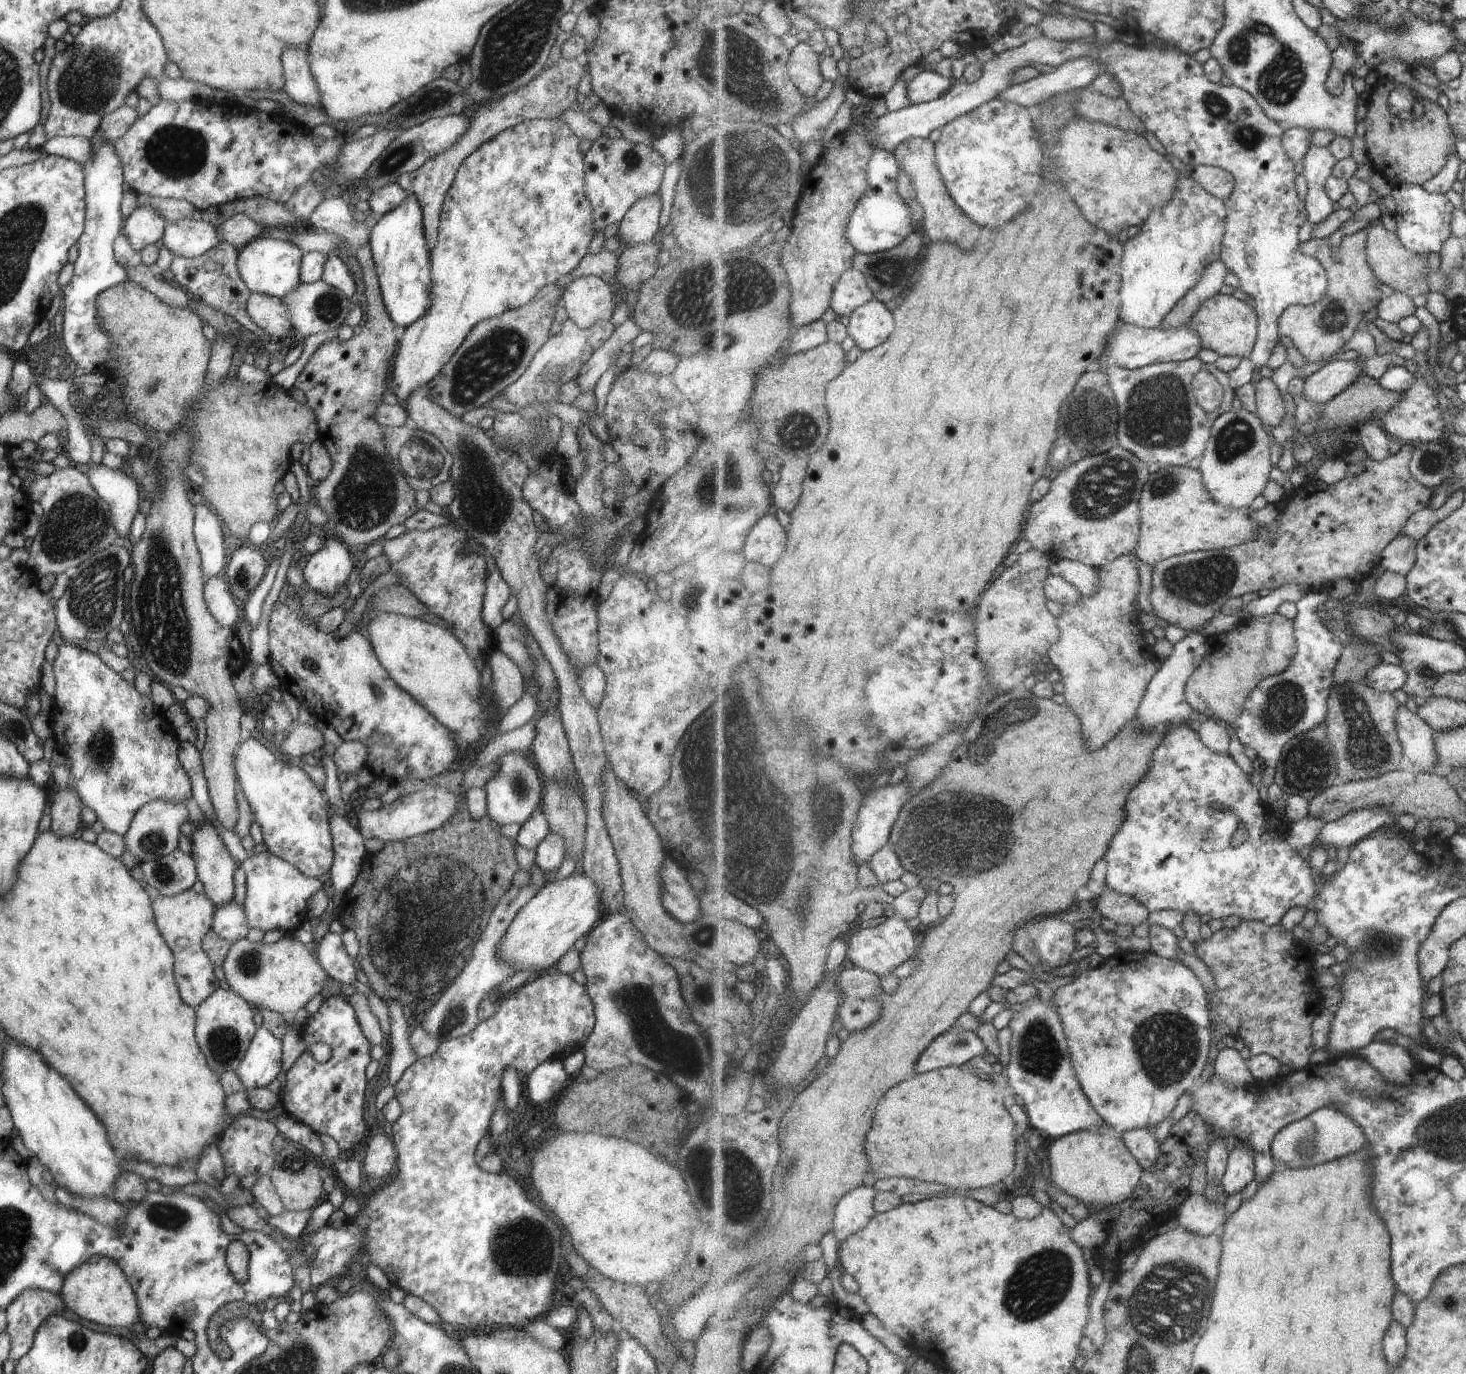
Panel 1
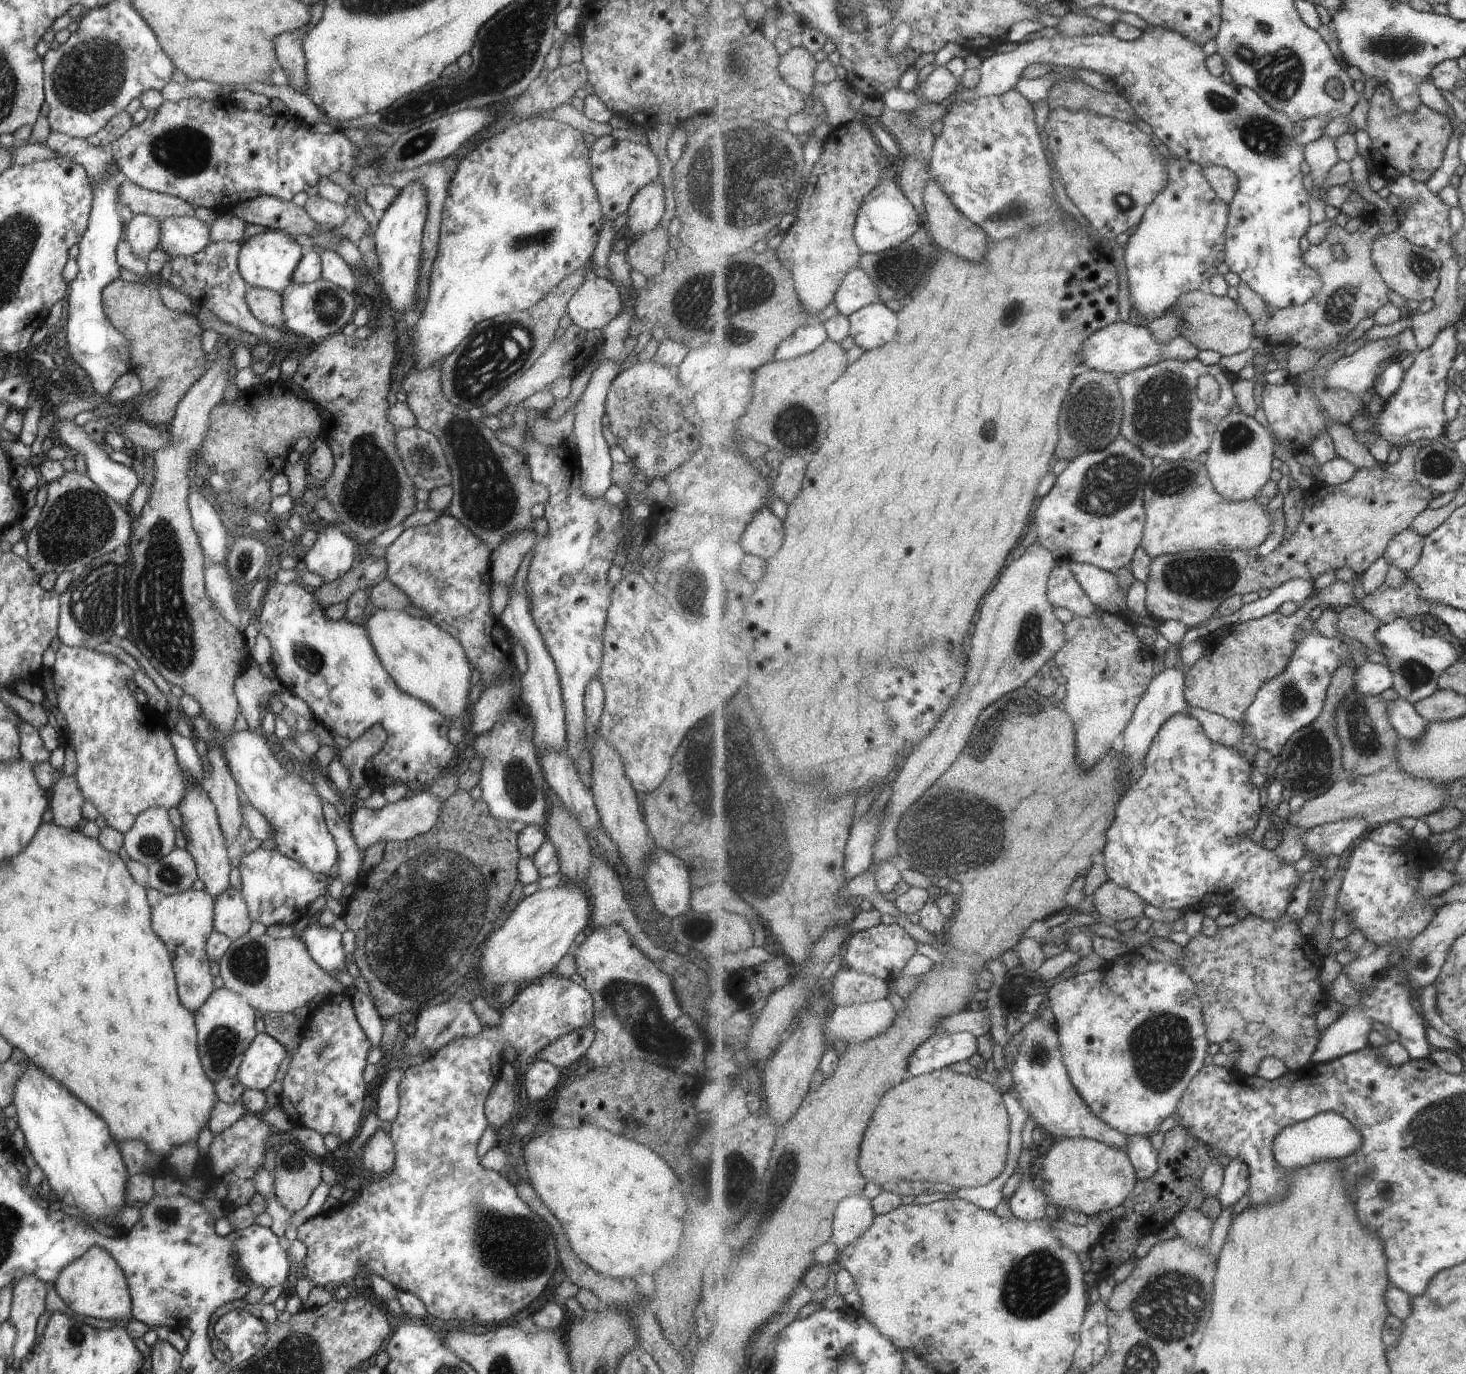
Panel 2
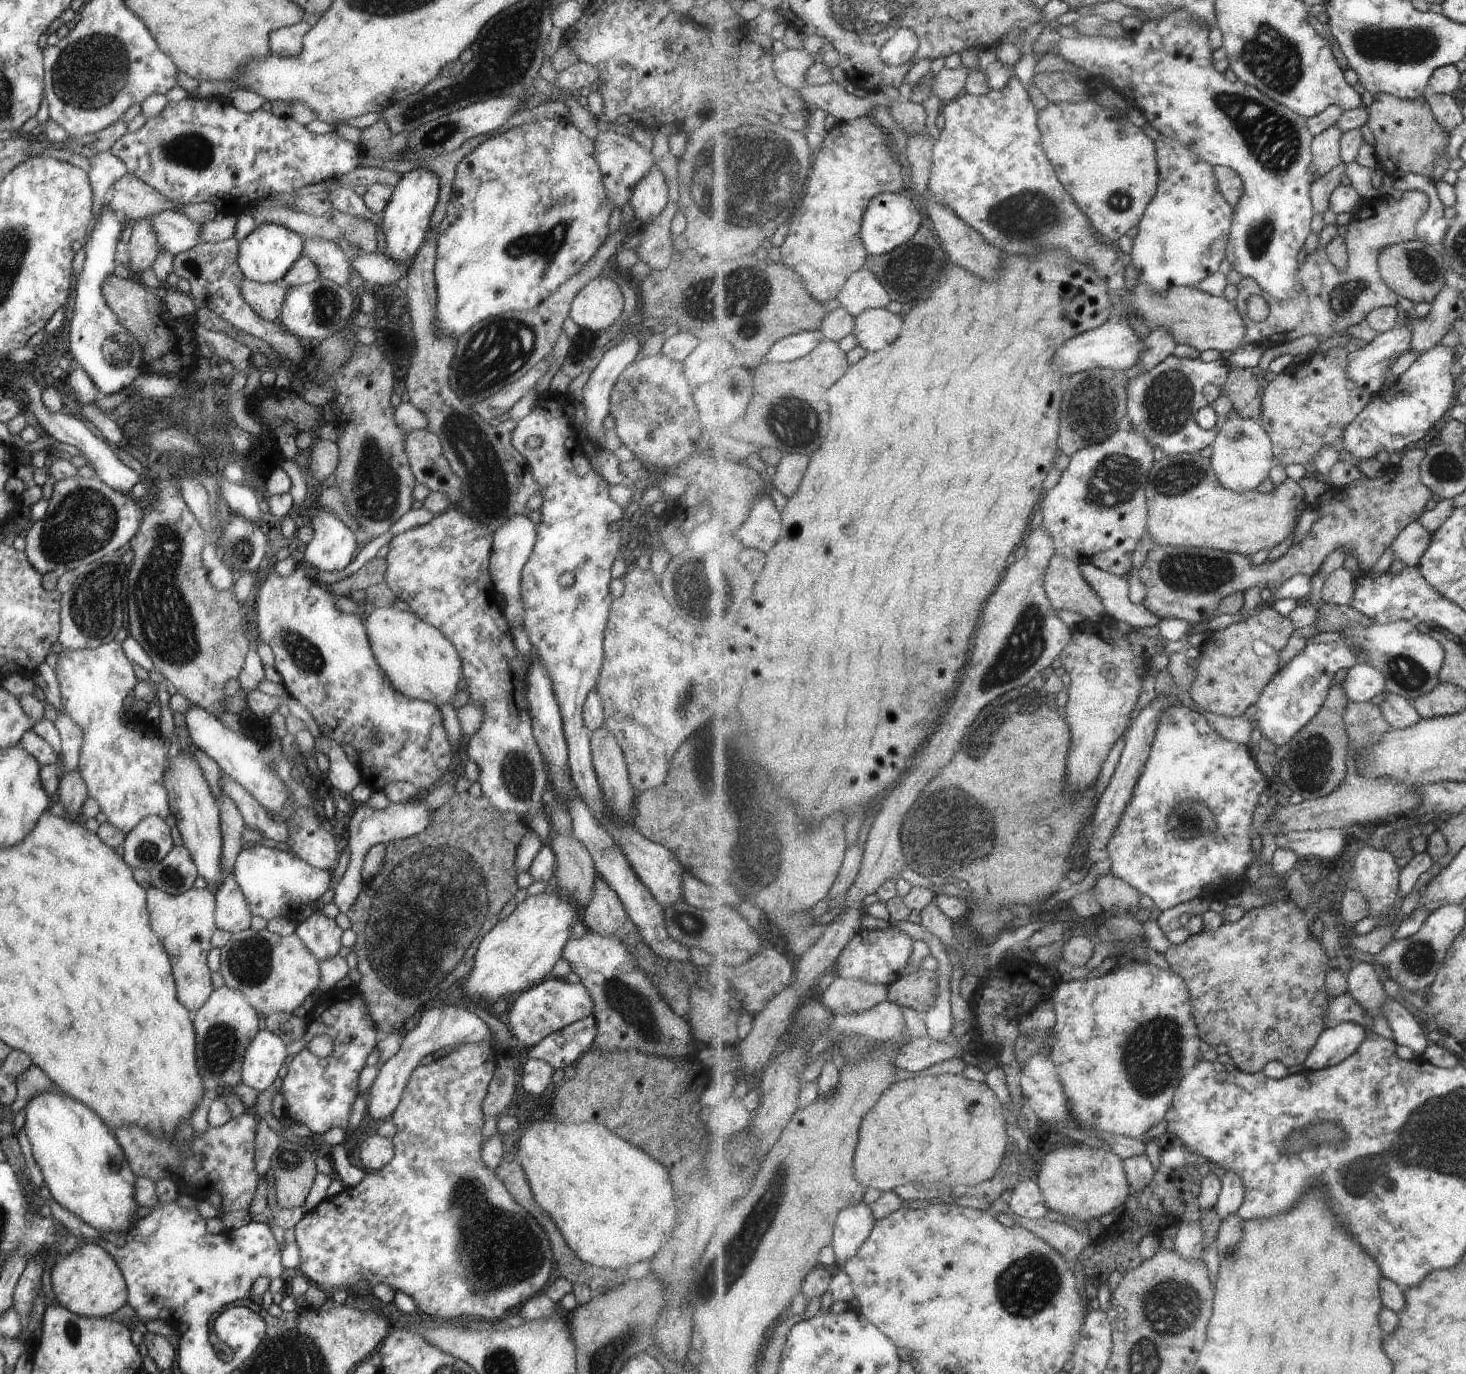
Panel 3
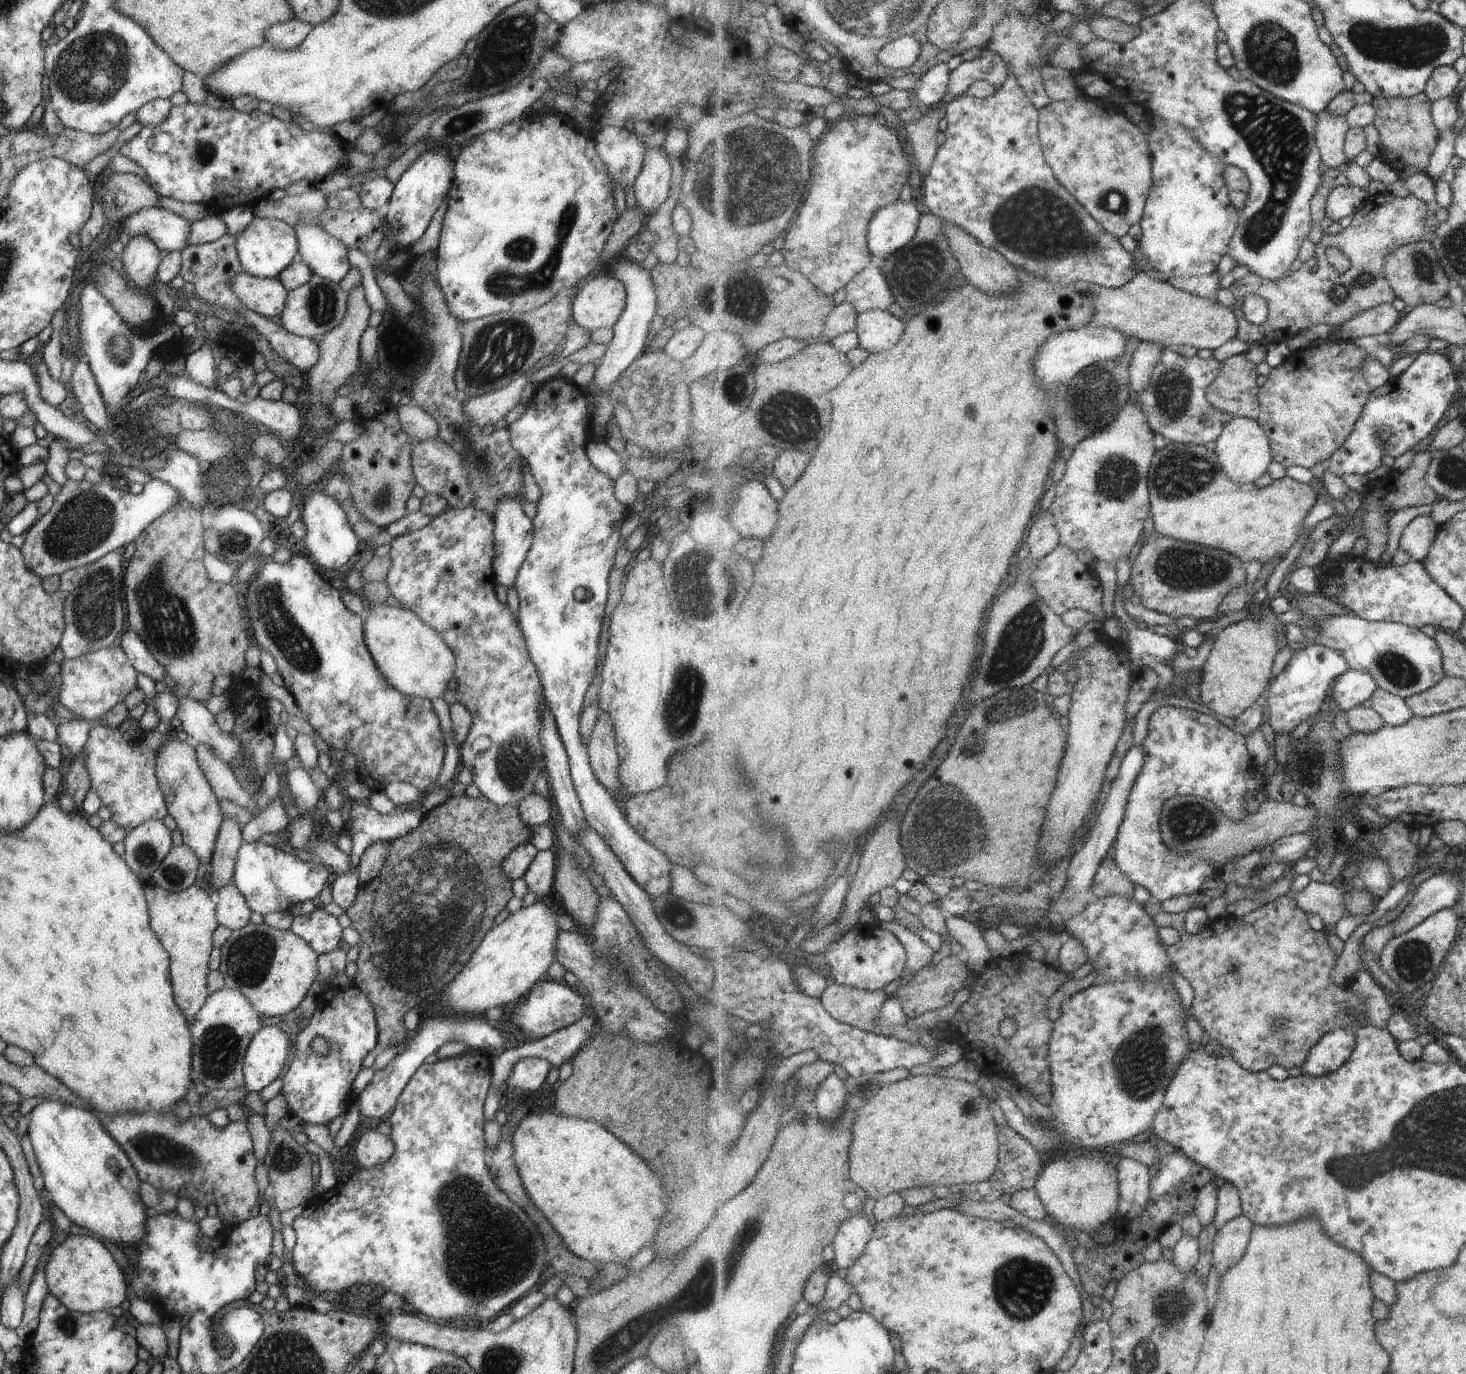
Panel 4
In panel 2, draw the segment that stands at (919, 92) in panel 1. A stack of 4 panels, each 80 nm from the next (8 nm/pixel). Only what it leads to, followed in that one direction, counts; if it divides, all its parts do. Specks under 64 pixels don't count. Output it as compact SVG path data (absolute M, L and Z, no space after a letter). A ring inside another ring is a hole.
M935 67L930 75L921 83L922 97L931 103L945 103L959 94L961 79L955 78L945 67Z

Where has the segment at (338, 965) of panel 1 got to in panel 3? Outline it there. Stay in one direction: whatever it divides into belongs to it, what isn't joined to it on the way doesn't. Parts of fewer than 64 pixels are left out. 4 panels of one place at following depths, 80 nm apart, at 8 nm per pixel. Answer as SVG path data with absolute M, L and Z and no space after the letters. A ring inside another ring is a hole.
M315 911L305 920L297 921L293 934L319 960L331 958L338 952L344 952L340 944L341 932L341 928L337 926L334 919Z

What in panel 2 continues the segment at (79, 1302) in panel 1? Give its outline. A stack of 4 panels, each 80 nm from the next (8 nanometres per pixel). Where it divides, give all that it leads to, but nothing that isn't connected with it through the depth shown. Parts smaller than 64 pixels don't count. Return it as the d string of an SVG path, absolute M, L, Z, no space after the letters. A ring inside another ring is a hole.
M99 1247L86 1248L80 1257L63 1266L54 1278L54 1288L65 1306L75 1314L99 1320L131 1318L132 1304L122 1268L119 1268L115 1259L106 1250Z

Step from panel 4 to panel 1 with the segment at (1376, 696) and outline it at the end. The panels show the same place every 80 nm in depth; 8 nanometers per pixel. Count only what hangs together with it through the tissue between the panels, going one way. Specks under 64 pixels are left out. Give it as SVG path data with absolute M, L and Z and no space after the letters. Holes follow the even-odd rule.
M1404 704L1396 712L1396 727L1405 756L1417 770L1433 773L1439 765L1433 728Z

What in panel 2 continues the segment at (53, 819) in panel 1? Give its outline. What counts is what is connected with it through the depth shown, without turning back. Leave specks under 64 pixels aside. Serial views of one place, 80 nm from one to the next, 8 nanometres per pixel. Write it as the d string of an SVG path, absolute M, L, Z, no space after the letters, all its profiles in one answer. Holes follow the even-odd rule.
M62 774L52 786L52 821L57 826L75 829L77 821L82 817L82 804L85 798L81 794L74 775Z

